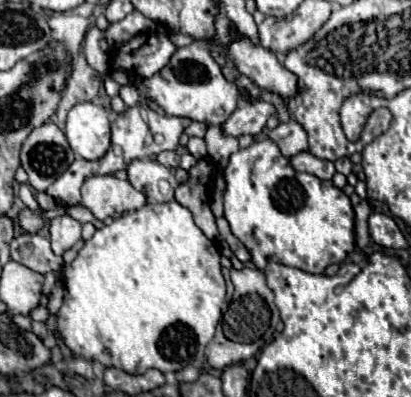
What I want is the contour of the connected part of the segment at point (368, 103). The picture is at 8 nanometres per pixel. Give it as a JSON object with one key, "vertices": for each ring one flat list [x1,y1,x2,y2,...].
{"vertices":[[370,93,350,95,340,108,341,125,348,141,354,141,354,133,360,133,364,129,370,113,384,105,386,105,386,99,380,99]]}

